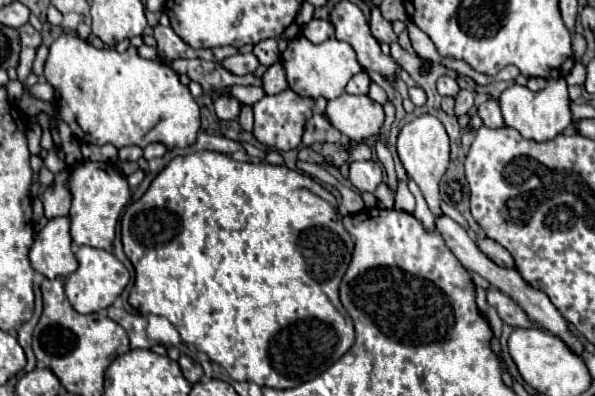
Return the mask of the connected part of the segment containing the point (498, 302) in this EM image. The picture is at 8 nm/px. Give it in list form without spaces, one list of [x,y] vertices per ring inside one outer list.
[[[489,287],[487,289],[487,303],[497,309],[503,323],[507,323],[511,327],[533,327],[533,323],[525,315],[525,311],[509,295]]]

